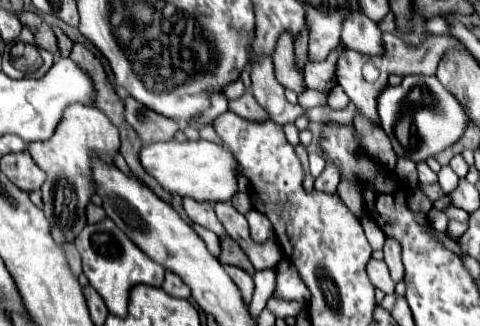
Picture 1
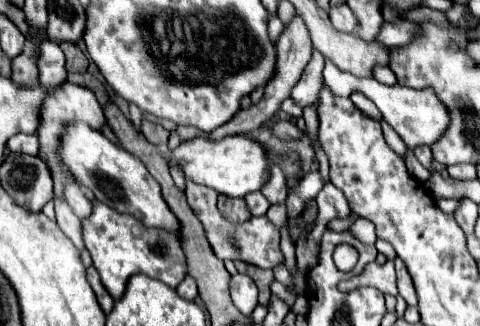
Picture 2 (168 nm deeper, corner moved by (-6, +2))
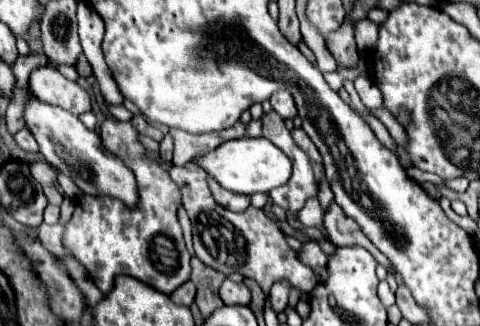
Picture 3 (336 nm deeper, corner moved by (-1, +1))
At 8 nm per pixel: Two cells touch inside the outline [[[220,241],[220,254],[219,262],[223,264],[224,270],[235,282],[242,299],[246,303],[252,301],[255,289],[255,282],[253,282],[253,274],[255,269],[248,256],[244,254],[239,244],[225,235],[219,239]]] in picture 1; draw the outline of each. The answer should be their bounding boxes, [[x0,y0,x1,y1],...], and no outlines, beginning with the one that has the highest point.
[[219,235,255,275],[223,264,255,303]]

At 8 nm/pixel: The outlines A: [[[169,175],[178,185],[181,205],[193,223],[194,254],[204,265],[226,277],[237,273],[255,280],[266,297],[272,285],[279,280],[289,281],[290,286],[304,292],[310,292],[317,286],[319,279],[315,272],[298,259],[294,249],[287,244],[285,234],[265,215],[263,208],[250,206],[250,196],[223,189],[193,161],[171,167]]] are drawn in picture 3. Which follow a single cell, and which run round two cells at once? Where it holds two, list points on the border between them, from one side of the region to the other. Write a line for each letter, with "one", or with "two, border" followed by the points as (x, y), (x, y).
A: two, border (207, 177), (206, 180), (211, 196), (224, 208), (242, 212), (250, 206)

